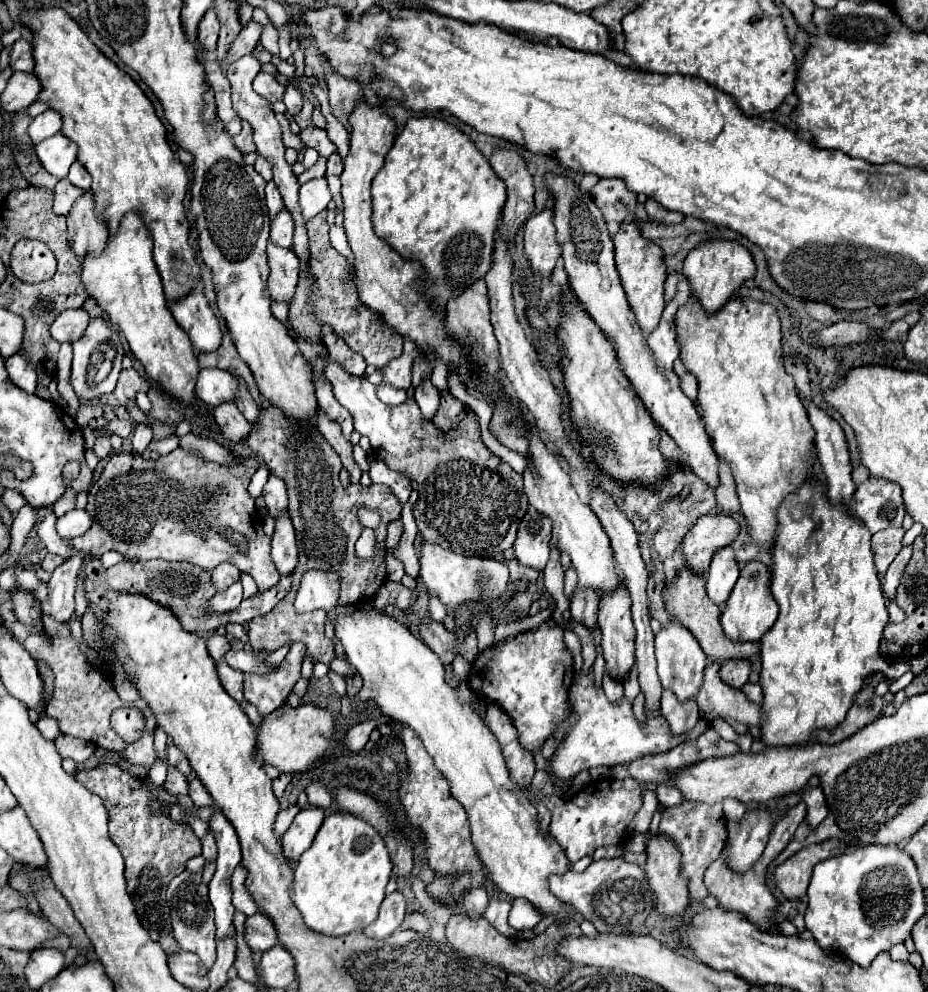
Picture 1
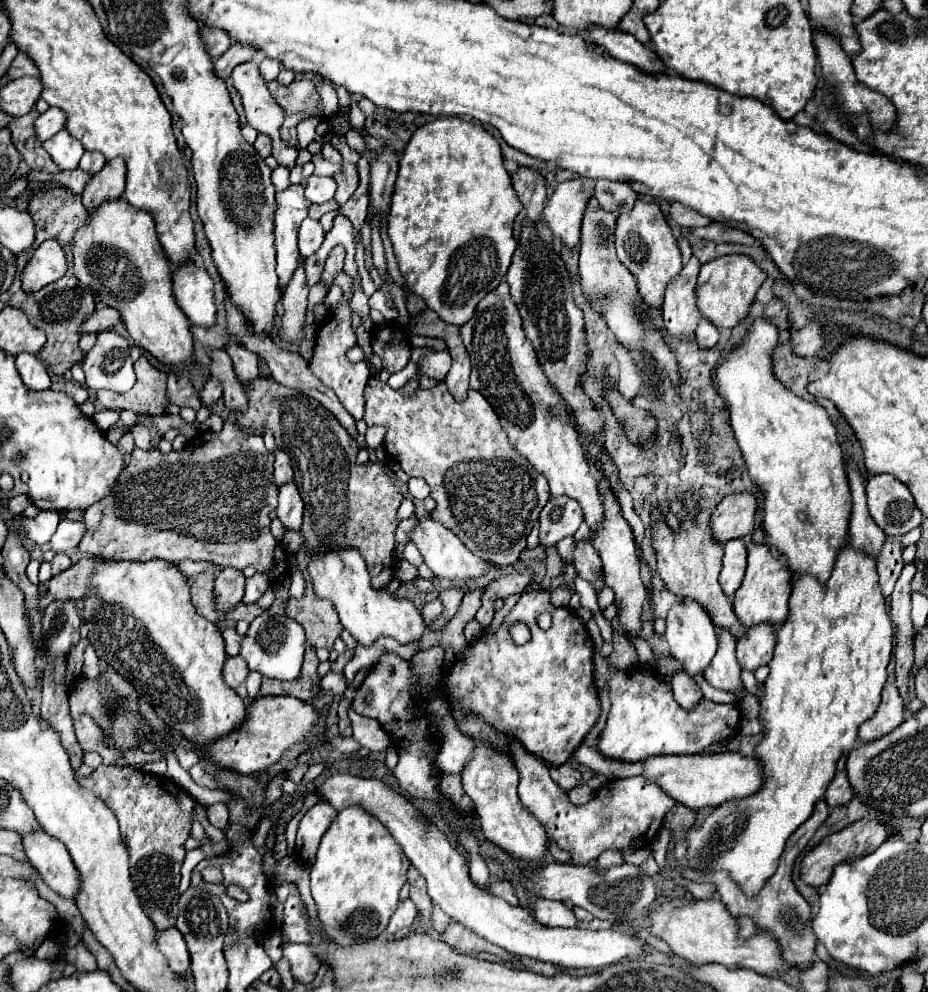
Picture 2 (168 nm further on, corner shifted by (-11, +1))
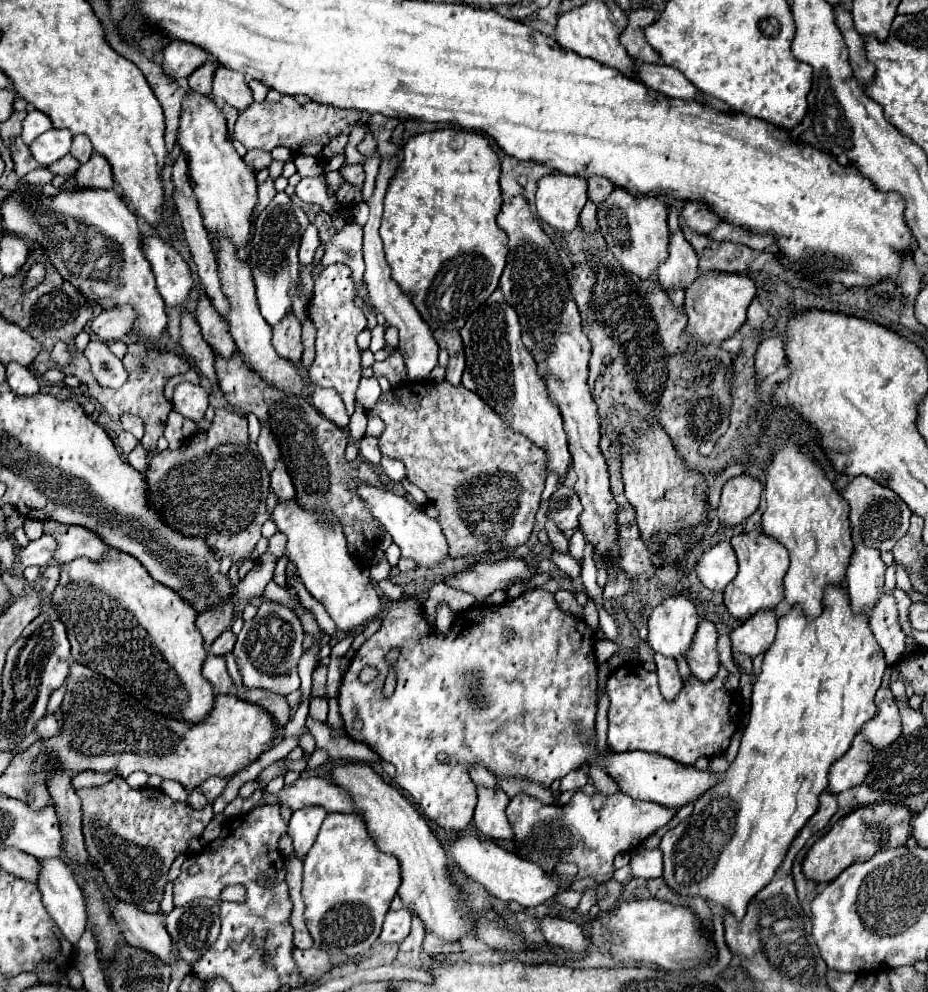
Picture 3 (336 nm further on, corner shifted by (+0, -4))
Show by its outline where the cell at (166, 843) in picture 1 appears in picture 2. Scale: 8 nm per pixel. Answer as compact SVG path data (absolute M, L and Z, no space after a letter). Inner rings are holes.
M99 765L91 777L81 777L79 779L81 787L93 791L103 799L105 805L117 815L119 819L119 831L121 839L129 851L129 865L131 865L131 877L135 883L137 897L141 899L143 911L147 917L153 921L157 929L167 929L175 925L177 919L177 899L179 899L179 879L181 879L181 865L185 859L185 841L191 835L191 813L195 807L195 799L185 793L179 785L175 785L171 779L153 775L147 771L139 771L133 767L115 767L115 765Z

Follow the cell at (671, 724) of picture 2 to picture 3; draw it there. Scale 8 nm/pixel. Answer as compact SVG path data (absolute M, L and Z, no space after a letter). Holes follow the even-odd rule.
M628 662L620 666L608 680L606 684L606 696L610 700L608 708L608 748L610 752L632 752L632 750L642 750L642 752L654 752L662 754L666 758L672 758L680 764L692 766L700 756L720 756L724 754L724 746L728 748L730 738L738 726L738 714L740 714L740 704L734 696L724 692L724 678L728 676L726 668L720 668L718 676L710 684L702 684L694 676L690 676L684 682L684 688L680 692L680 698L668 702L658 694L658 678L654 672L646 672L642 662Z

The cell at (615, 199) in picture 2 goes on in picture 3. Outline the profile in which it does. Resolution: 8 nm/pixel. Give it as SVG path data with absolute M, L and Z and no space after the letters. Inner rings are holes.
M594 176L590 182L588 182L588 198L600 206L612 192L614 192L614 184L602 176Z

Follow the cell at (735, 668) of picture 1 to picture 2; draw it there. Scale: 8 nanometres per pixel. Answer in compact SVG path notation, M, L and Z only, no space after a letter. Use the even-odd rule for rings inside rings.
M757 625L749 629L739 641L737 641L737 661L743 669L755 671L761 665L767 665L773 657L777 637L775 627L769 625Z

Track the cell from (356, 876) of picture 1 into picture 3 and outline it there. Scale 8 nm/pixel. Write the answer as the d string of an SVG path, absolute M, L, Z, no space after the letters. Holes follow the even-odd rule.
M300 808L288 822L288 836L292 838L294 854L298 854L298 858L306 856L302 898L314 946L334 958L340 954L356 956L370 950L380 936L382 920L400 886L398 860L376 848L368 836L364 818L358 814L326 816L324 808Z

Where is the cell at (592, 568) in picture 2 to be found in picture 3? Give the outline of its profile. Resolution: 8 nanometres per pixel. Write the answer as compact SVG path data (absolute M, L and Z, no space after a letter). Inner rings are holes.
M546 522L546 532L548 532L548 538L552 542L552 548L558 552L558 554L568 554L568 548L570 548L570 542L566 540L566 536L562 532L558 532L558 528L554 528L554 524Z

